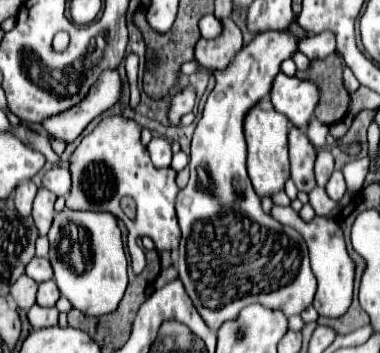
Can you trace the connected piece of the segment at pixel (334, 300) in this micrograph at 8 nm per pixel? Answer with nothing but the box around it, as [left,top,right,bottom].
[271,206,355,318]

